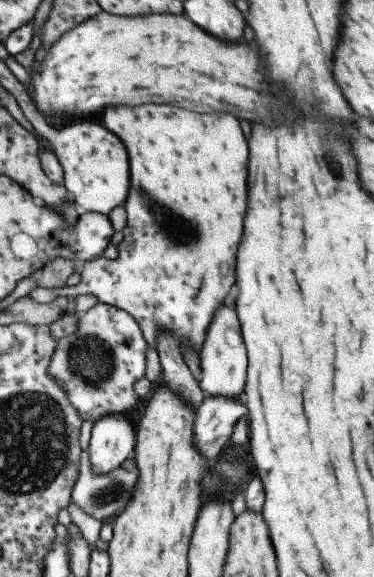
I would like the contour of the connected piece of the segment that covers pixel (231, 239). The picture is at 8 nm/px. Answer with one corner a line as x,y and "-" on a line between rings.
169,105
109,107
107,115
103,111
102,122
103,127
107,125
106,128
125,145
129,161
129,189
122,205
126,223
121,230
123,239
116,246
118,256
113,260
93,259
91,263
81,265
79,283
55,289
36,288
29,291
29,299
49,303
59,295
65,298
93,295
99,303
131,315
149,347
155,348
159,331
167,331
199,352
213,313
221,307
227,291
235,283
233,259
245,213
247,145
243,131
231,113
209,111
201,115

